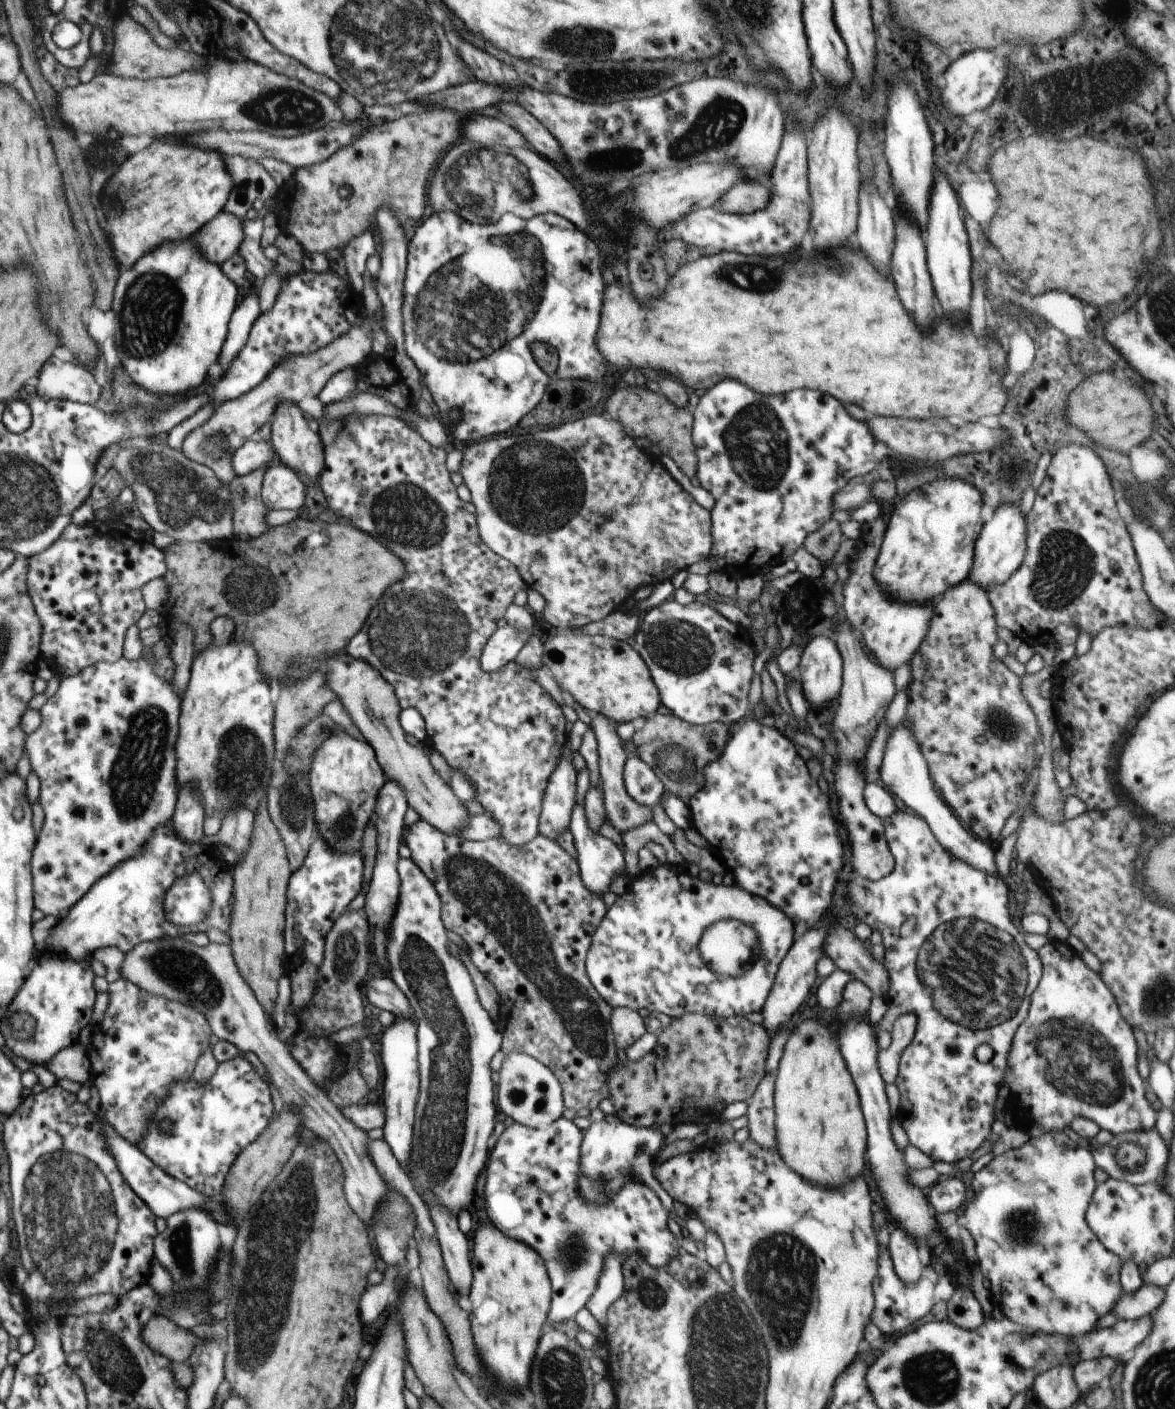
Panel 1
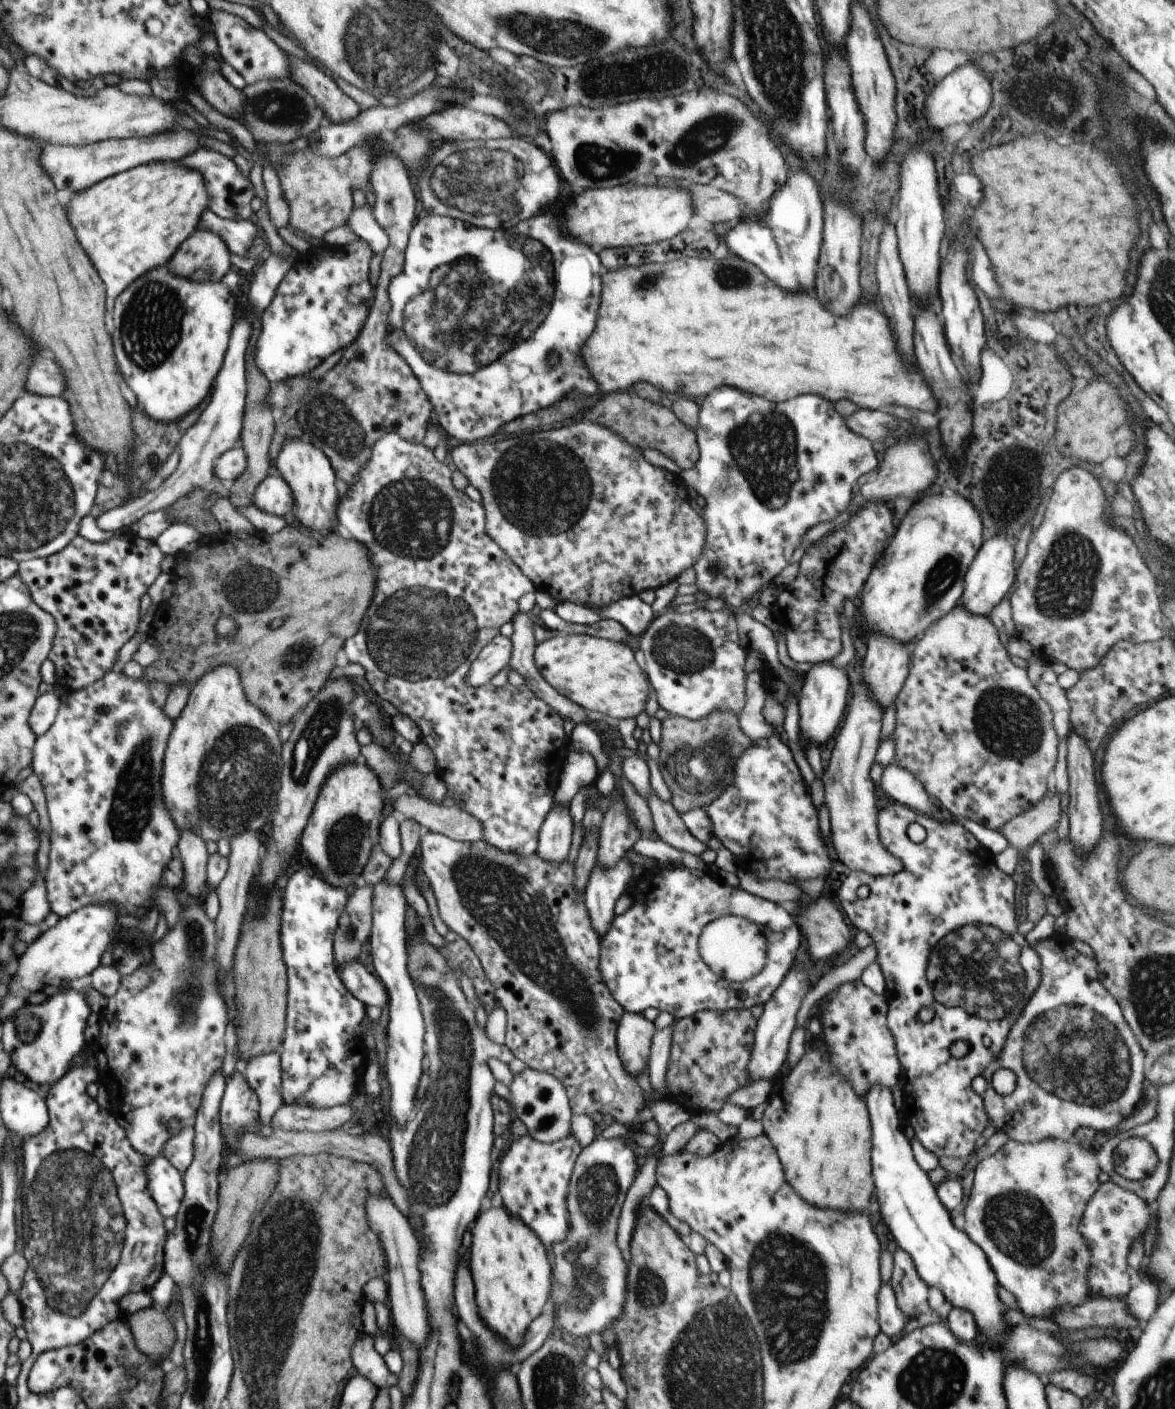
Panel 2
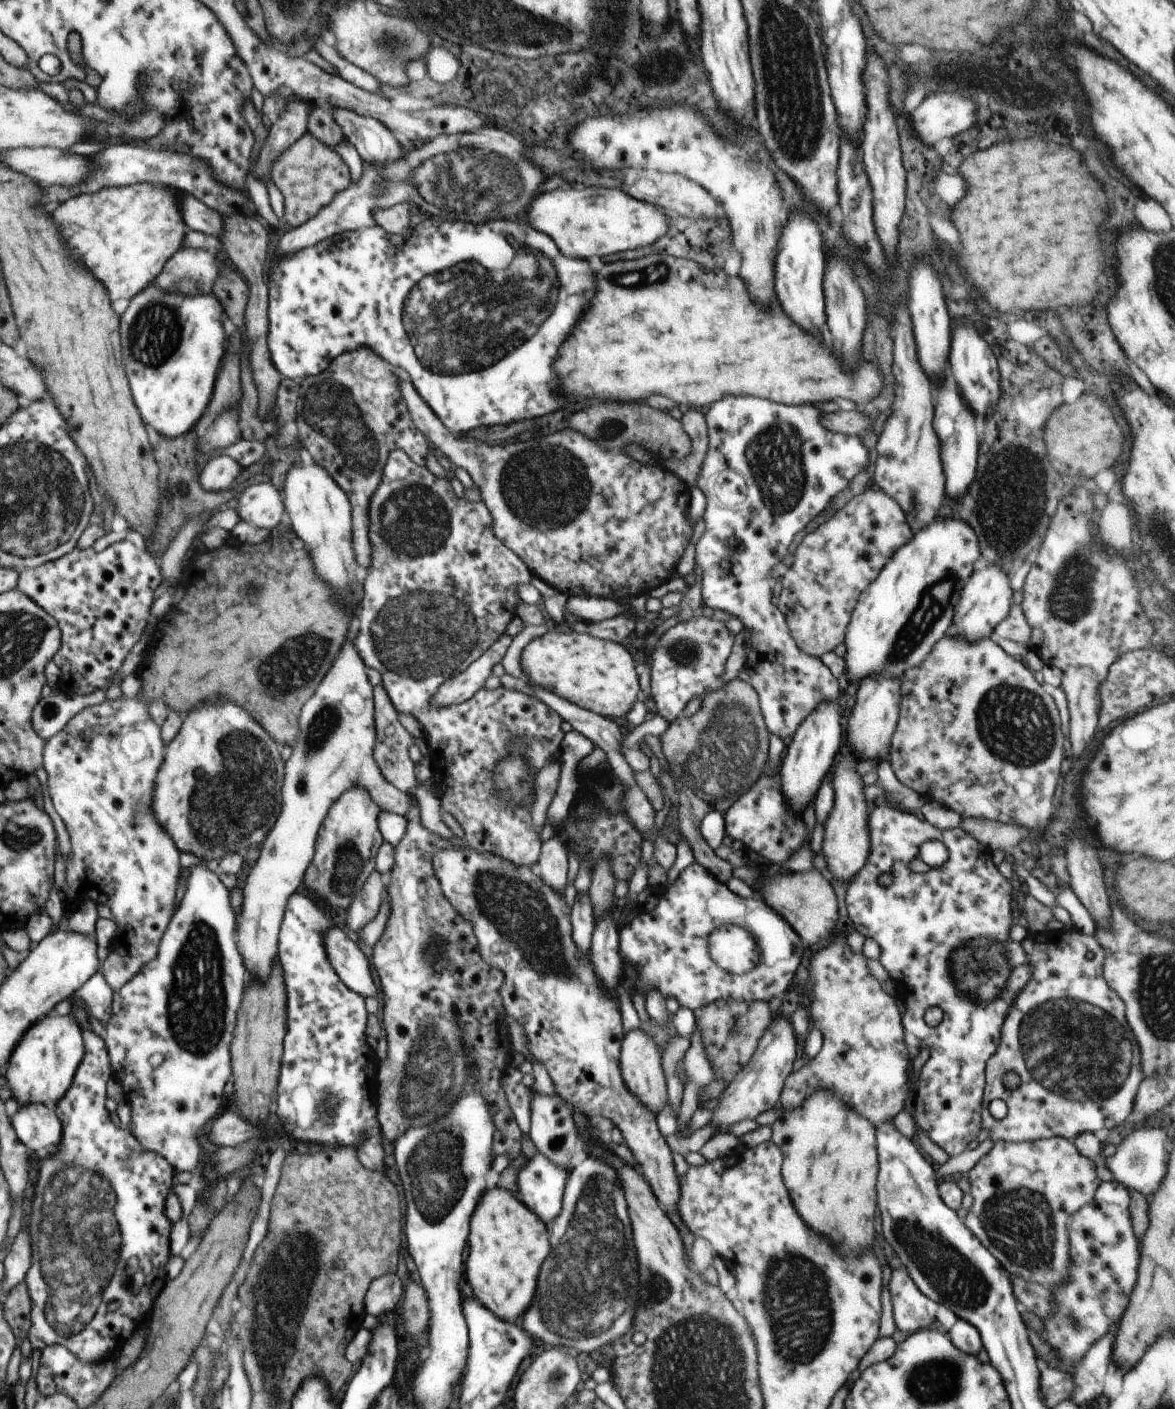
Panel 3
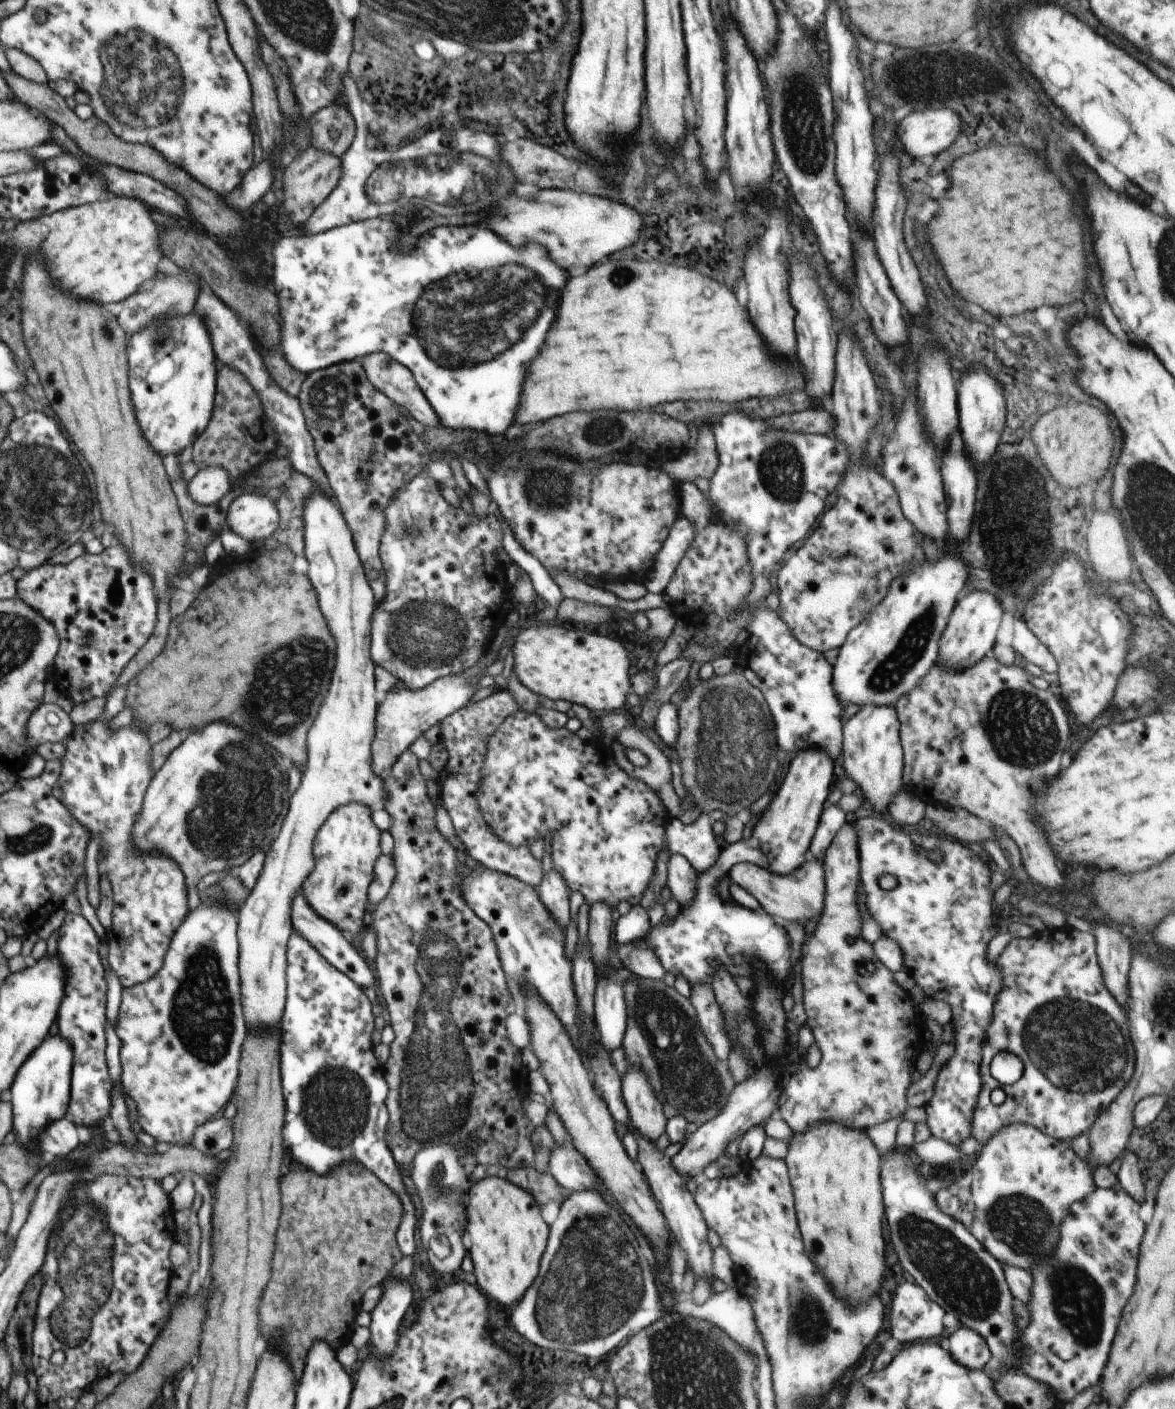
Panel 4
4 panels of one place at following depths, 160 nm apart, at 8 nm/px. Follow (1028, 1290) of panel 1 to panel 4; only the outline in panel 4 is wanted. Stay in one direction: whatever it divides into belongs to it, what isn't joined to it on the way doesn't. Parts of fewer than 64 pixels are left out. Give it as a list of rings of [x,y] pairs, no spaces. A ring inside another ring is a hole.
[[[1014,1122],[1003,1126],[988,1139],[976,1164],[972,1166],[970,1190],[976,1208],[972,1212],[974,1219],[969,1231],[1002,1264],[1030,1270],[1032,1265],[1040,1264],[1042,1259],[1053,1254],[1059,1237],[1059,1226],[1068,1207],[1086,1198],[1096,1188],[1092,1170],[1085,1160],[1076,1156],[1069,1141],[1052,1138],[1035,1126]]]

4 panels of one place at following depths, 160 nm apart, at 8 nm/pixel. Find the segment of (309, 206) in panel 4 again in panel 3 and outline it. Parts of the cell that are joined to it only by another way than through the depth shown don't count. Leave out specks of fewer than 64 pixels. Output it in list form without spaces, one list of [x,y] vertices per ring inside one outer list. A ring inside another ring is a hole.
[[[308,132],[287,148],[273,164],[271,180],[284,196],[283,218],[292,228],[304,224],[323,206],[330,204],[337,192],[351,183],[348,165],[342,157],[332,147],[326,146]]]

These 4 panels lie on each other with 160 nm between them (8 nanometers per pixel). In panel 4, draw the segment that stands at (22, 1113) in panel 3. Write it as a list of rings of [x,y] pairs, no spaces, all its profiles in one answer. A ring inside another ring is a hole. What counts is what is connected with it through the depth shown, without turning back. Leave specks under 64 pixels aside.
[[[62,1118],[44,1128],[39,1135],[39,1142],[35,1145],[38,1150],[52,1152],[54,1156],[70,1156],[80,1140],[78,1139],[77,1125],[74,1122]]]

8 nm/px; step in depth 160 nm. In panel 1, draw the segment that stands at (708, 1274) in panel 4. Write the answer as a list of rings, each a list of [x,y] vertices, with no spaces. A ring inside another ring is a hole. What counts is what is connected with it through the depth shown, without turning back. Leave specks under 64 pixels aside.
[[[424,819],[416,821],[408,827],[406,846],[411,850],[412,860],[419,866],[419,869],[434,884],[439,897],[441,898],[441,917],[445,929],[448,932],[456,932],[462,940],[471,948],[471,961],[483,972],[487,979],[495,986],[501,999],[501,1010],[497,1025],[503,1036],[501,1050],[504,1054],[511,1052],[526,1053],[547,1066],[554,1075],[559,1078],[563,1090],[563,1103],[566,1109],[594,1110],[604,1098],[611,1098],[609,1090],[609,1071],[617,1066],[619,1062],[616,1054],[617,1044],[611,1027],[610,1017],[614,1010],[591,984],[585,969],[587,952],[590,950],[593,934],[604,918],[608,909],[607,903],[602,897],[590,892],[582,882],[579,875],[577,860],[566,852],[556,841],[545,836],[538,835],[532,842],[524,846],[515,847],[508,844],[502,837],[484,839],[482,841],[469,841],[458,835],[444,834],[435,826],[432,826]]]

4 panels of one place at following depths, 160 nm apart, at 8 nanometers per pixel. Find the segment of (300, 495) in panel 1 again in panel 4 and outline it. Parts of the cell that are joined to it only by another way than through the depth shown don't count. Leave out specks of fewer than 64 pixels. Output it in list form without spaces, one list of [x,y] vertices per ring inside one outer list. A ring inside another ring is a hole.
[[[246,491],[227,511],[226,526],[247,542],[264,541],[277,531],[281,518],[272,500]]]

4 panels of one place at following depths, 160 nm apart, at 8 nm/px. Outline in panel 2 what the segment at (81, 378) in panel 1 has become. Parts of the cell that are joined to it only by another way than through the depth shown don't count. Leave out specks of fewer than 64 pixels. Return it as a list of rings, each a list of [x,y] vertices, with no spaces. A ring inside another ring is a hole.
[[[36,356],[29,368],[25,391],[45,397],[62,396],[64,392],[64,374],[58,364],[50,358]]]

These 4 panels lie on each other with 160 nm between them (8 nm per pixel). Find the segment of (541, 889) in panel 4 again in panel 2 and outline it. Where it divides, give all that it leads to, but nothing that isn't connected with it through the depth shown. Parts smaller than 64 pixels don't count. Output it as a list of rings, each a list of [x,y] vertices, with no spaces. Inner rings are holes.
[[[552,806],[538,832],[538,845],[535,854],[546,862],[562,864],[568,859],[572,845],[573,821],[569,806]]]

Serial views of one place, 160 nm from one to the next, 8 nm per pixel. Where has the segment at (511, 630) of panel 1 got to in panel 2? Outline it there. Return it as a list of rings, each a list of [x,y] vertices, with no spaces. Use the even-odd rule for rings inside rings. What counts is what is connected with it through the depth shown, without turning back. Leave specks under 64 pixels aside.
[[[496,635],[481,650],[478,658],[470,665],[466,674],[468,686],[482,686],[491,680],[510,664],[513,644],[510,637]]]

